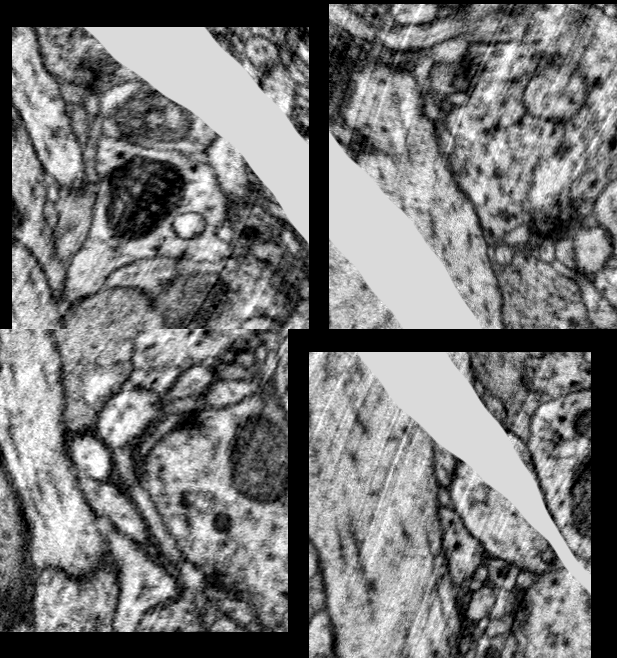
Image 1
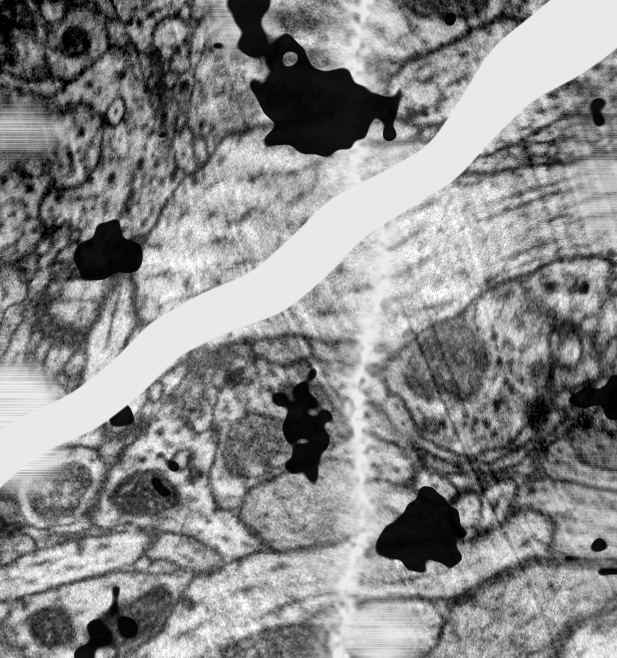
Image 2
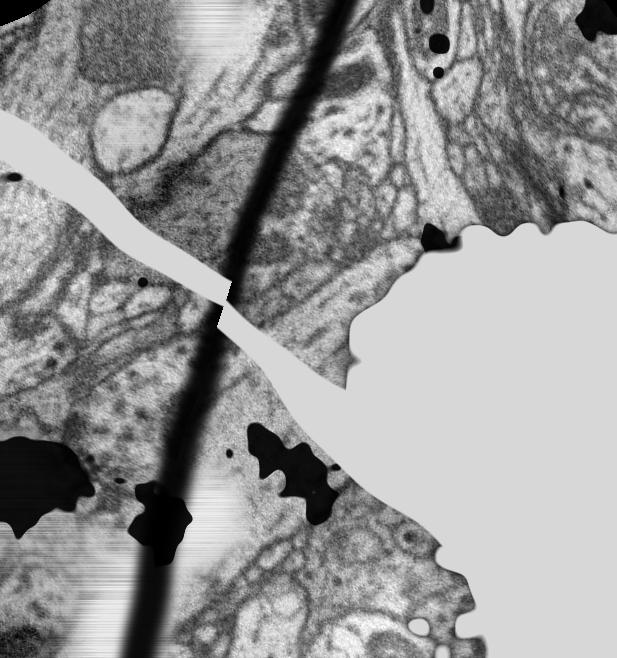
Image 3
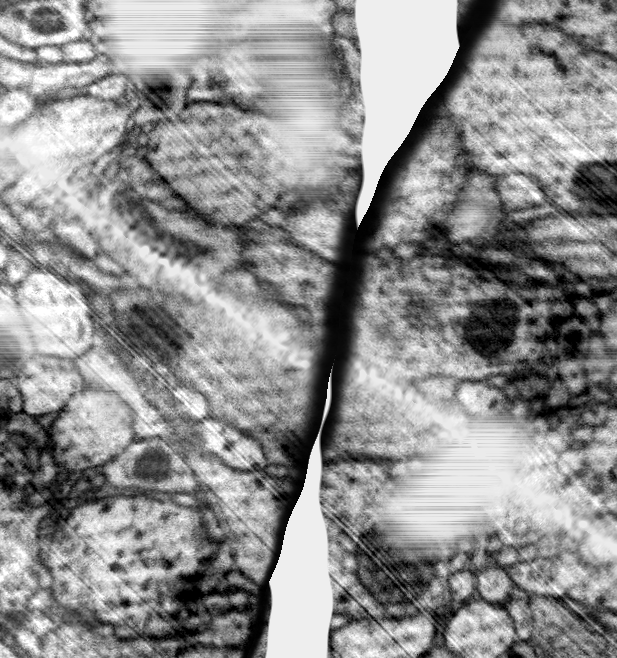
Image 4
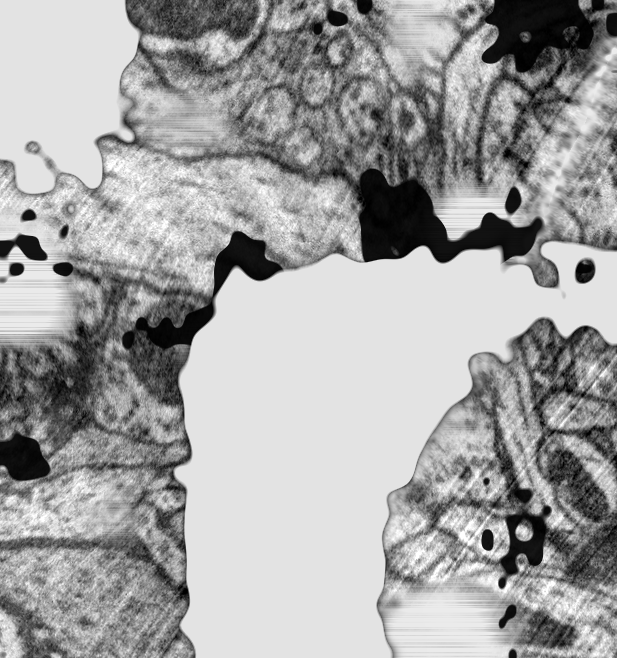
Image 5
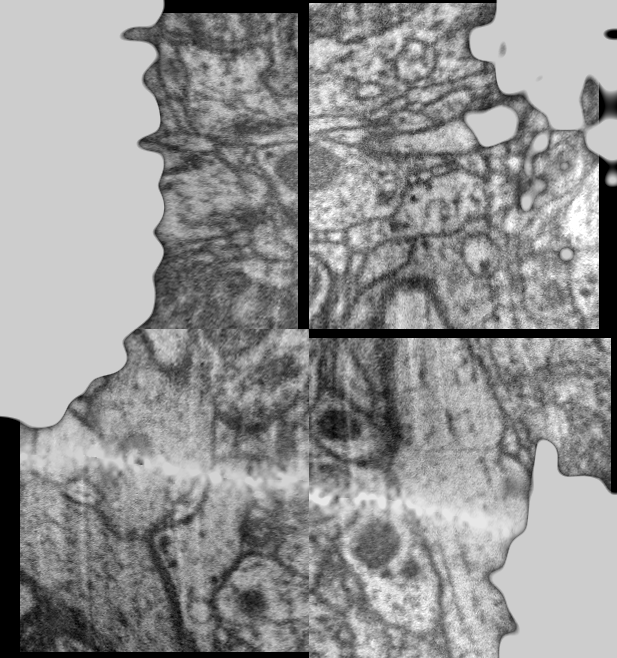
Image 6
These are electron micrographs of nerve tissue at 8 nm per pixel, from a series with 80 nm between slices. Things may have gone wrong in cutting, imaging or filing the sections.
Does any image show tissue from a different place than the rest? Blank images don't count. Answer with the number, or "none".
4

